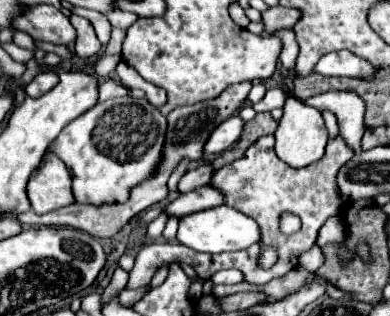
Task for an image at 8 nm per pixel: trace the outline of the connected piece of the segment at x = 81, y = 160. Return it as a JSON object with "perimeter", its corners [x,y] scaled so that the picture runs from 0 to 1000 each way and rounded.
{"perimeter":[[[338,301],[246,326],[174,389],[123,465],[185,541],[190,642],[318,642],[354,579],[400,554],[426,440],[426,370],[374,313]]]}

